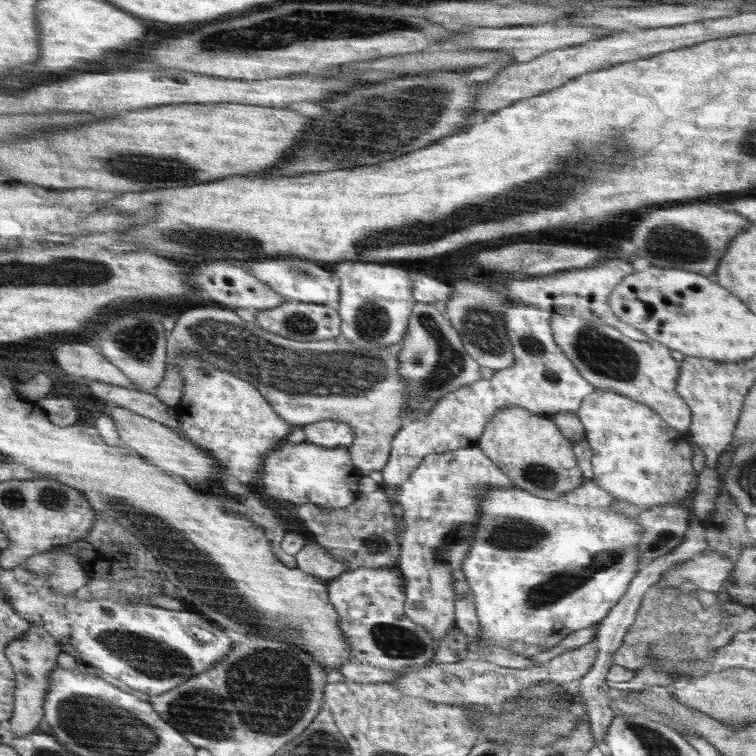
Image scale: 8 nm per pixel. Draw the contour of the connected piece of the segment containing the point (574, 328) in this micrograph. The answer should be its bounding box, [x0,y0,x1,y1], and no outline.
[550,313,692,434]

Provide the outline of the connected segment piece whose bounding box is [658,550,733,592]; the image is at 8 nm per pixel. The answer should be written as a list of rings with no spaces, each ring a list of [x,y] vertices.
[[[703,551],[684,562],[682,566],[674,570],[668,569],[658,578],[658,581],[664,581],[664,585],[670,586],[682,585],[690,581],[702,590],[717,592],[722,582],[730,576],[732,569],[732,562],[724,558],[720,552]]]

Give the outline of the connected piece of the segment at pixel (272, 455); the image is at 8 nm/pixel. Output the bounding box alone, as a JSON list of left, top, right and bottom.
[259,439,362,509]

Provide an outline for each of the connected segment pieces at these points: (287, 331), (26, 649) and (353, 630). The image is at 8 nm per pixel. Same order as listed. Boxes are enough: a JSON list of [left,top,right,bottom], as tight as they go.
[[256,301,341,342],[5,622,61,736],[326,567,439,670]]

